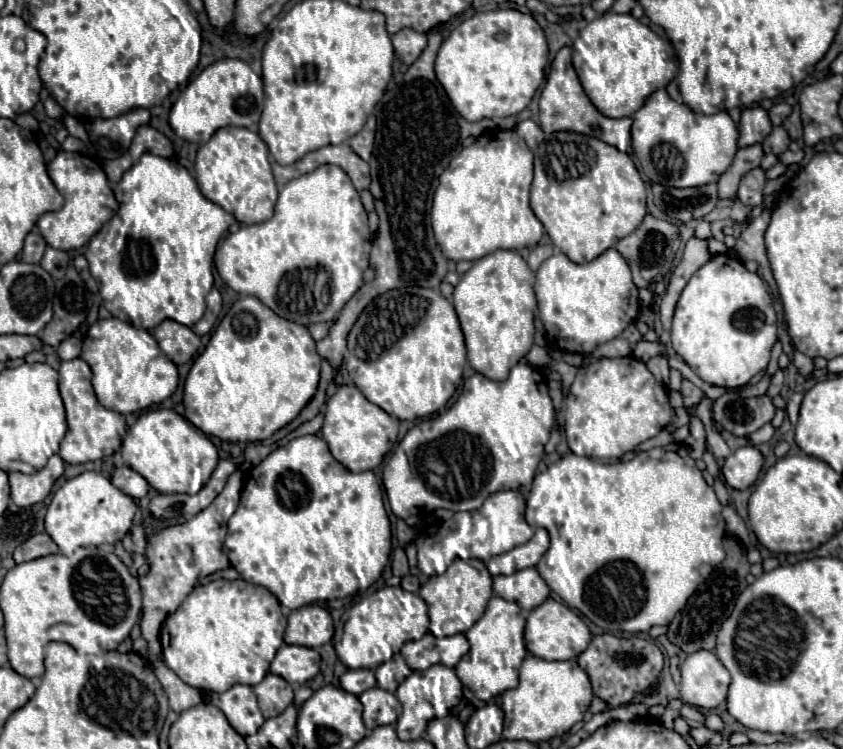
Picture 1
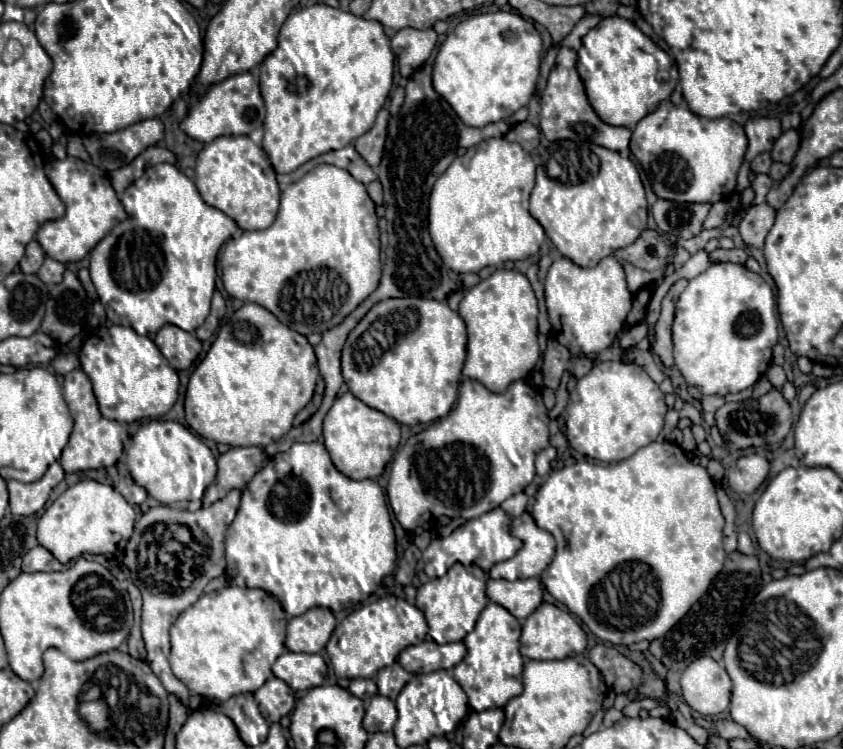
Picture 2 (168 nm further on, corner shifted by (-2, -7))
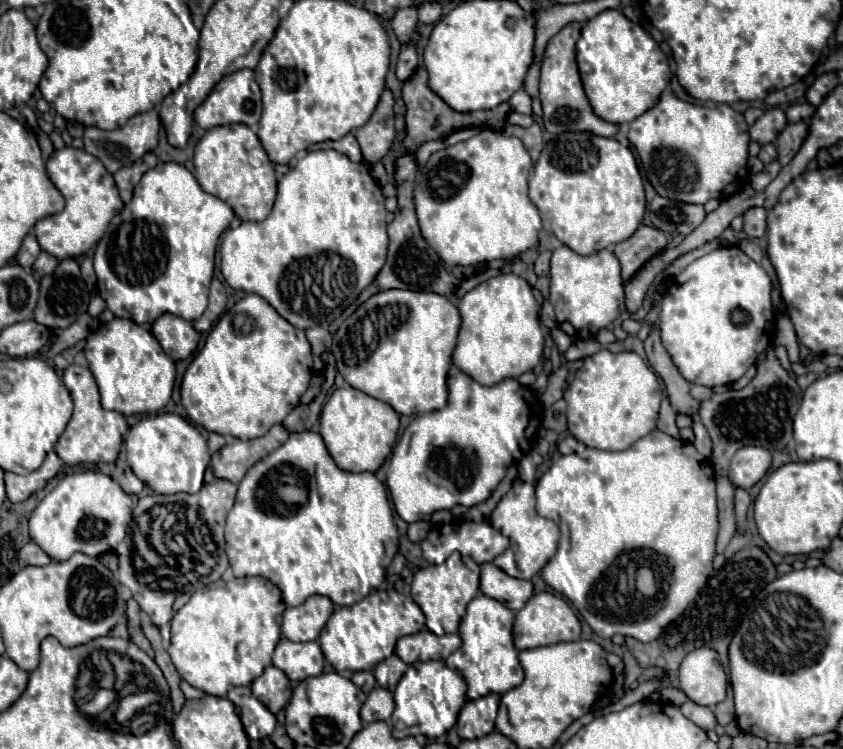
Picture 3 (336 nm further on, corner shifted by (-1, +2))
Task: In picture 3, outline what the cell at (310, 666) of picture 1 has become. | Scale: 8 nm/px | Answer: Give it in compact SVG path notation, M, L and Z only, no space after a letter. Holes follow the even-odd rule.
M281 638L273 652L273 666L281 668L289 680L301 682L323 672L325 656L319 648L319 642L291 642Z

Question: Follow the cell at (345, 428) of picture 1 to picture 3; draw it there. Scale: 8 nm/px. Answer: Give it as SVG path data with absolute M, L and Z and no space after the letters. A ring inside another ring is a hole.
M343 386L331 394L321 412L319 434L341 470L347 472L377 472L389 456L399 432L399 414L381 400L367 396L351 386Z

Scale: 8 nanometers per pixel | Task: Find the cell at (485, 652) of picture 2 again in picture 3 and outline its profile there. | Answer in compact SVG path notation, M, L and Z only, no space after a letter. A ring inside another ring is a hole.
M479 594L467 604L467 612L459 626L459 636L463 640L459 648L459 656L455 658L451 654L445 660L445 664L449 668L455 668L455 672L459 672L465 678L467 696L471 700L477 700L479 696L487 696L491 692L503 694L523 682L523 668L519 664L517 658L519 652L513 644L513 634L511 634L513 620L515 614L503 604L499 604L497 600L491 600L489 596Z

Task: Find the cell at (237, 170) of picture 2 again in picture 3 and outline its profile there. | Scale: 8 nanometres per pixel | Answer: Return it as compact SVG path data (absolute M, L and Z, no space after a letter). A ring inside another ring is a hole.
M227 124L207 130L195 146L195 178L199 186L227 202L241 220L265 220L277 194L275 168L257 134L245 124Z

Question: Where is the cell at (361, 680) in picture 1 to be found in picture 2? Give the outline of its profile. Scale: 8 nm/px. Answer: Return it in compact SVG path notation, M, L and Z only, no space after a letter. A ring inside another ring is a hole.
M352 679L348 691L352 695L356 695L362 701L368 701L370 697L374 697L378 693L378 687L374 683L374 679Z

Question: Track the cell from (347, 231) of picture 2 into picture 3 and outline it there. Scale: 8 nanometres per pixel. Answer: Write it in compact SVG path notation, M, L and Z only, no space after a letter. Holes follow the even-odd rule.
M317 150L317 152L307 152L297 164L295 168L291 168L283 180L279 182L279 190L277 190L277 200L275 206L271 210L271 214L263 220L263 222L247 222L242 221L236 228L227 228L218 242L217 252L221 256L220 271L223 275L225 283L229 284L235 290L243 290L243 292L253 292L259 294L261 298L265 298L277 312L279 316L283 316L287 322L291 322L295 328L307 330L313 326L325 326L331 324L333 320L337 320L341 316L341 312L375 280L375 276L379 274L379 270L385 264L385 256L387 256L387 222L385 222L387 210L385 210L385 196L379 188L379 184L373 180L371 176L371 166L367 162L351 162L347 156L343 156L341 152L335 150Z

